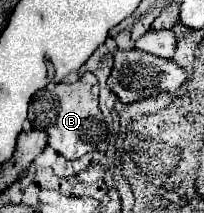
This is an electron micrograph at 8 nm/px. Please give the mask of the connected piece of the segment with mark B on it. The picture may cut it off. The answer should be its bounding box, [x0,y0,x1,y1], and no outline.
[28,74,106,160]

